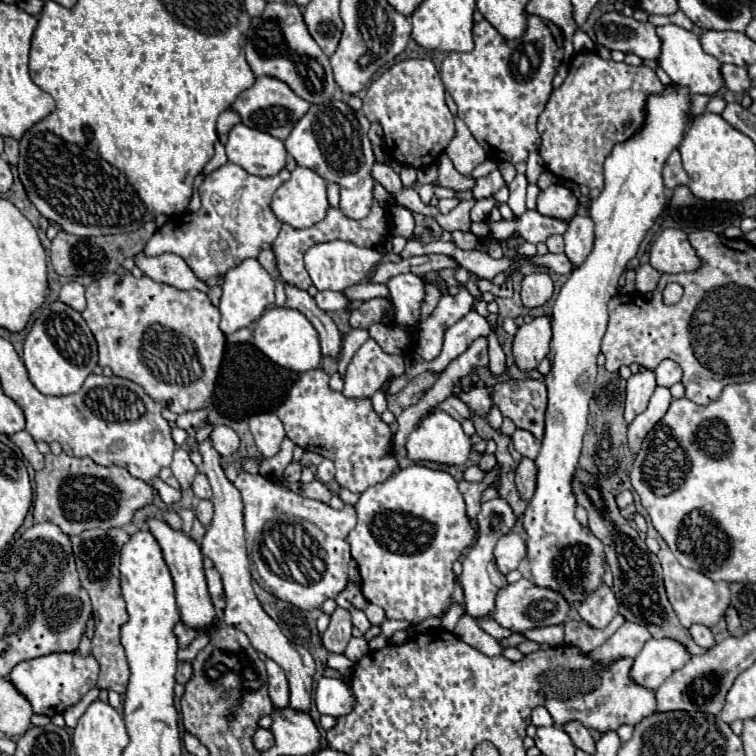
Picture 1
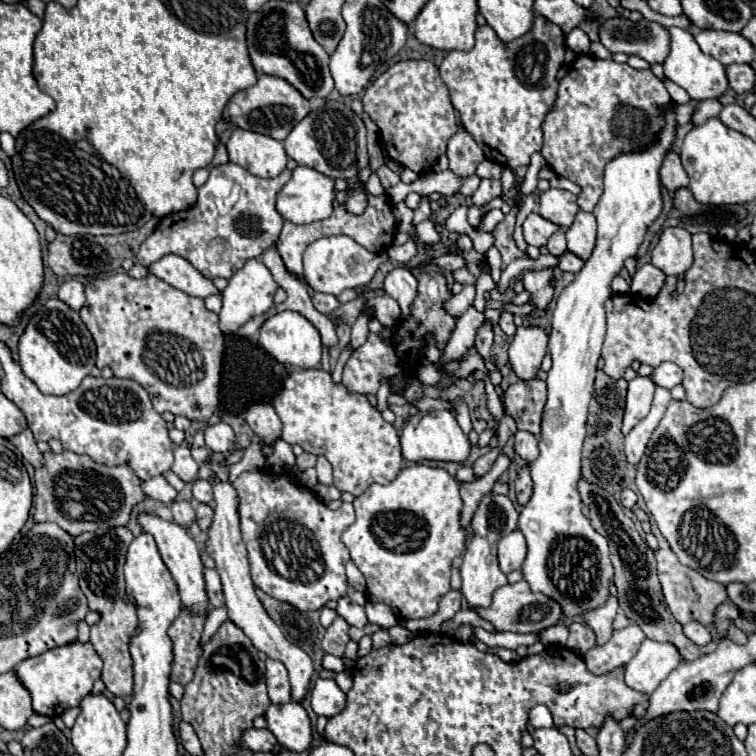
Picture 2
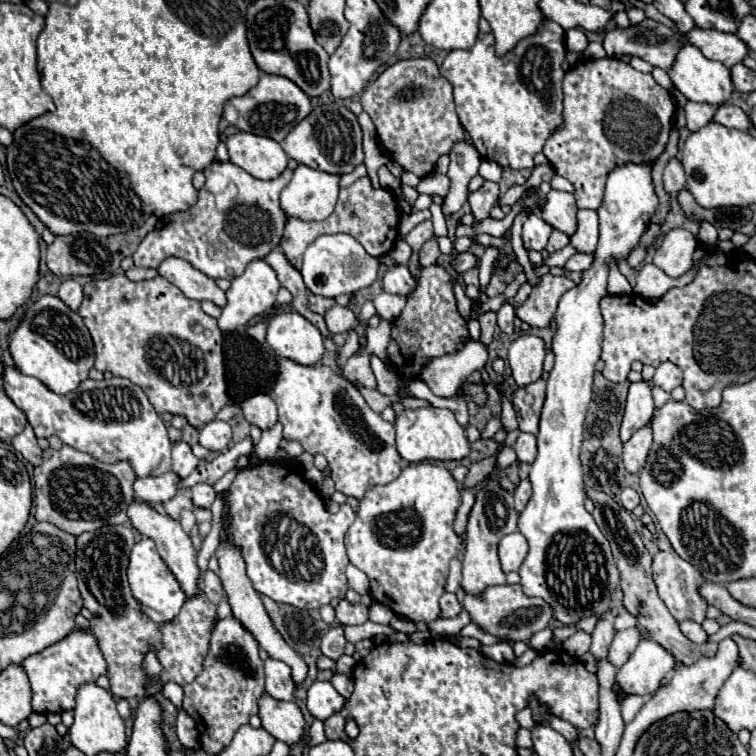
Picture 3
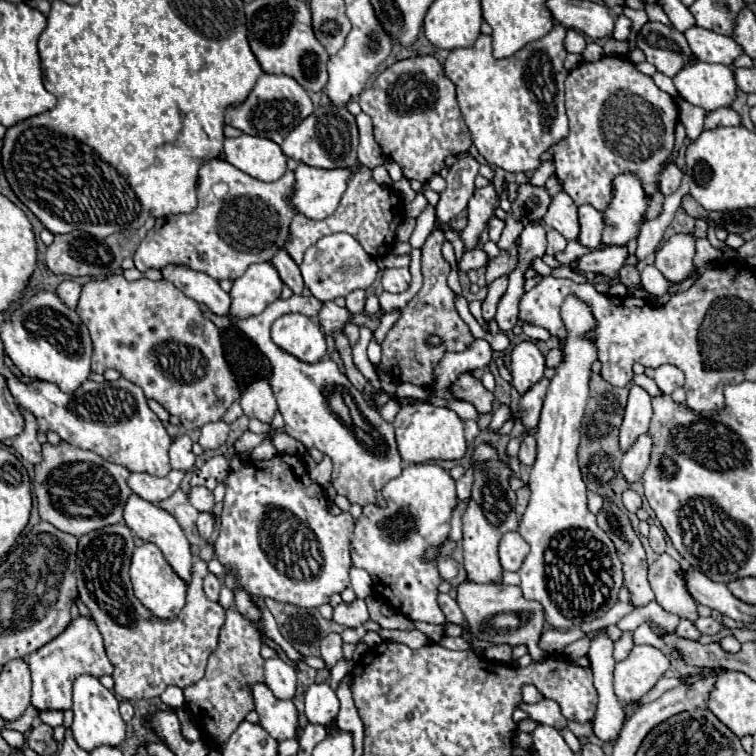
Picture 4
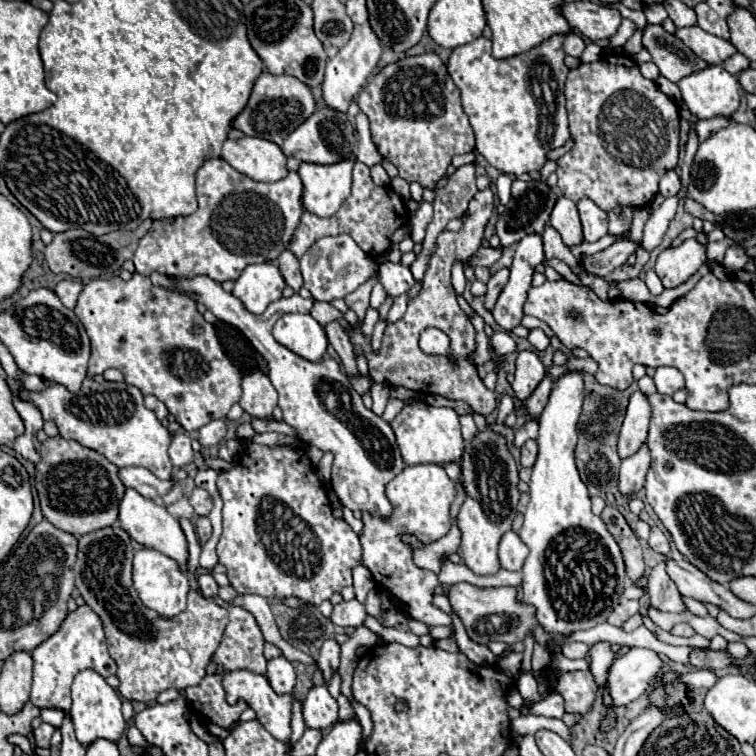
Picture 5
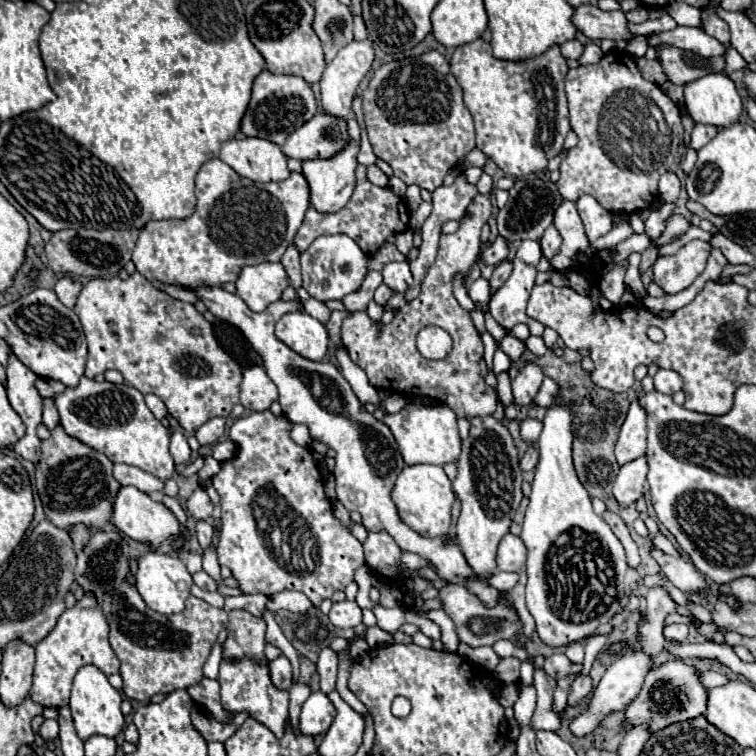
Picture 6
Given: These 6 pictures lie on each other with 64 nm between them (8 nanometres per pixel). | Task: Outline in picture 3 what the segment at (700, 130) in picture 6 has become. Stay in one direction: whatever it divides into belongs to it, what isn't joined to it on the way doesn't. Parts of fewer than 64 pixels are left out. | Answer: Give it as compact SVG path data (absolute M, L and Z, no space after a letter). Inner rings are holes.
M732 104L718 106L712 122L718 122L726 128L736 128L736 130L748 132L748 116L738 106L732 106Z

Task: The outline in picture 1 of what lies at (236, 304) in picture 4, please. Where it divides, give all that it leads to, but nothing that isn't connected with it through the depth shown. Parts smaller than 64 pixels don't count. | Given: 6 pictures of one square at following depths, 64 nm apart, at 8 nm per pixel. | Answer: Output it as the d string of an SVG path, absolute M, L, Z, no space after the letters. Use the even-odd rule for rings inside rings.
M250 258L244 260L240 266L232 268L226 272L224 276L224 286L222 286L222 298L220 298L220 330L228 336L232 332L236 332L238 328L250 326L252 322L258 320L258 316L262 316L262 312L266 312L266 308L274 306L274 278L258 264L258 260Z

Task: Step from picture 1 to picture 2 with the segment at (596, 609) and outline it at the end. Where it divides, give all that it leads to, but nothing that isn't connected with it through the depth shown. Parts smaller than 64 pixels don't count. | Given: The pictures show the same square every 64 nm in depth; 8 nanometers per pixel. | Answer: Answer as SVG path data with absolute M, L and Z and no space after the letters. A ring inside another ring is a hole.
M610 596L608 602L606 602L602 608L584 614L588 626L590 626L590 628L594 630L594 634L596 634L596 646L598 646L598 644L606 644L606 640L610 640L612 620L616 618L616 612L618 612L618 600Z

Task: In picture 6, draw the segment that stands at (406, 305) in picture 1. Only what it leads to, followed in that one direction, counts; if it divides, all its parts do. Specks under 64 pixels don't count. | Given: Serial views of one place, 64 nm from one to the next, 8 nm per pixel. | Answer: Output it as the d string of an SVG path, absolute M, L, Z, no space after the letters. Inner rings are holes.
M388 262L382 270L384 284L390 286L394 292L406 292L412 284L412 274L408 262Z

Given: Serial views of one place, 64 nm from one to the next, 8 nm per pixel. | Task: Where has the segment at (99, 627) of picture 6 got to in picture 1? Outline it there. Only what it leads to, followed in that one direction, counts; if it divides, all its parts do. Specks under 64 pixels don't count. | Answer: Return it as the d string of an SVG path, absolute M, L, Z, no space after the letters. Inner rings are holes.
M54 652L50 656L40 656L38 660L24 660L10 672L10 682L30 700L36 714L56 716L66 708L78 704L84 694L96 686L98 680L98 660L94 656L82 656L80 652Z

